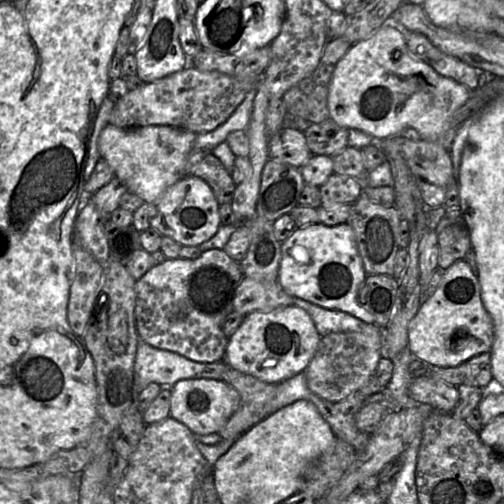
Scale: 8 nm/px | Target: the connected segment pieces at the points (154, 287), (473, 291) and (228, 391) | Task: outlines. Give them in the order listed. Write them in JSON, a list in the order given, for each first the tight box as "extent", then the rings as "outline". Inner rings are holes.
[{"extent":[135,249,243,362],"outline":[[[223,249],[206,250],[196,259],[166,259],[151,267],[135,282],[135,324],[139,338],[154,348],[175,352],[196,362],[224,361],[229,338],[222,330],[222,323],[233,312],[233,297],[243,277],[240,264]]]},{"extent":[408,259,493,367],"outline":[[[463,259],[457,260],[444,270],[435,291],[424,299],[409,322],[408,348],[429,365],[453,367],[490,352],[493,339],[493,322],[482,304],[477,275]]]},{"extent":[170,379,240,436],"outline":[[[185,379],[171,388],[170,417],[187,426],[195,436],[218,433],[240,404],[239,393],[215,379]]]}]

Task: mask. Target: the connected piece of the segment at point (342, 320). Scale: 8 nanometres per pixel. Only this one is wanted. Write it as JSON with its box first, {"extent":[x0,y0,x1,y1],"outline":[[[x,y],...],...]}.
{"extent":[293,298,366,336],"outline":[[[294,298],[293,305],[310,315],[320,336],[333,332],[358,332],[366,326],[365,322],[346,312],[326,309],[306,300]]]}

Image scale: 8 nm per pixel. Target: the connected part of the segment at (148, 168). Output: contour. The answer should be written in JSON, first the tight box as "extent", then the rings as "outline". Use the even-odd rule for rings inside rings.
{"extent":[98,125,196,203],"outline":[[[107,125],[99,135],[98,149],[128,192],[136,194],[146,203],[157,203],[161,195],[184,174],[188,155],[196,134],[168,125],[149,125],[122,129]]]}

